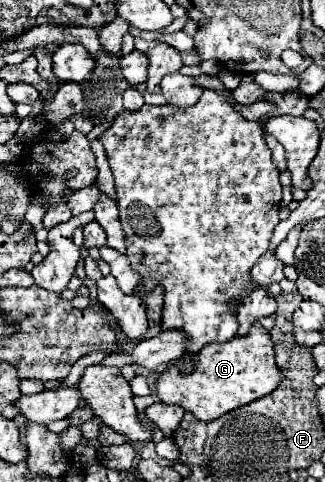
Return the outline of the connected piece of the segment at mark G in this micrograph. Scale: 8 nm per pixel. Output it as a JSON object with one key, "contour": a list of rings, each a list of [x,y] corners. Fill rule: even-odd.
{"contour":[[[253,322],[249,334],[245,336],[235,336],[229,342],[215,342],[203,346],[203,350],[191,356],[191,364],[193,370],[189,374],[183,374],[181,362],[177,360],[165,372],[159,374],[155,388],[161,402],[179,404],[203,422],[219,418],[229,410],[235,410],[255,398],[273,392],[283,380],[283,374],[277,370],[275,364],[269,332],[259,322]]]}

